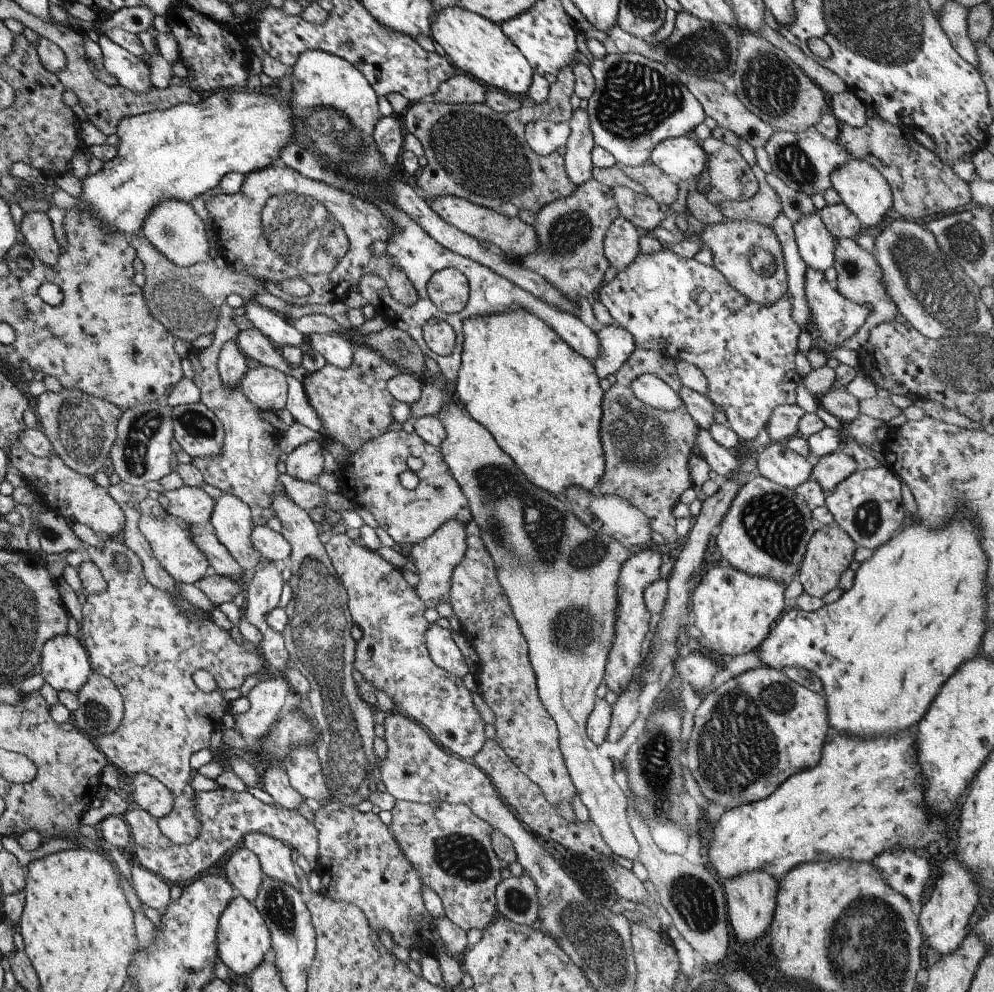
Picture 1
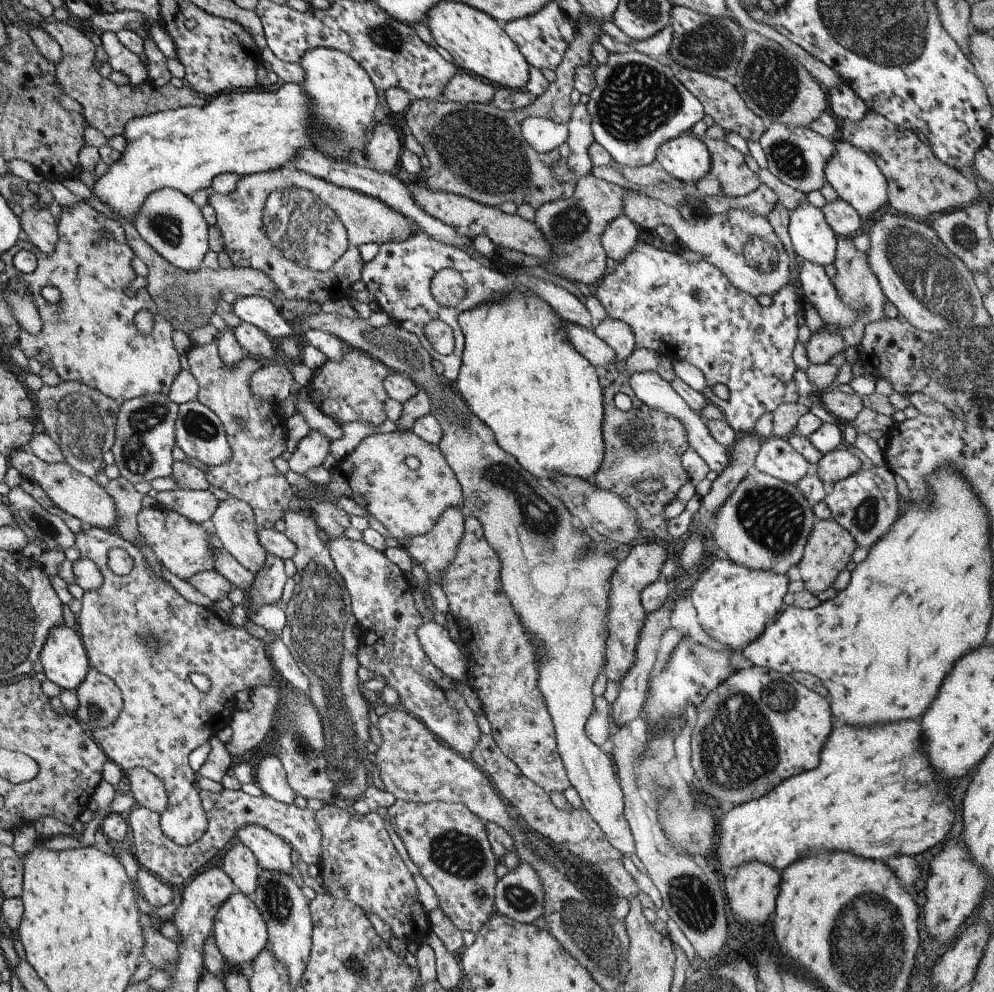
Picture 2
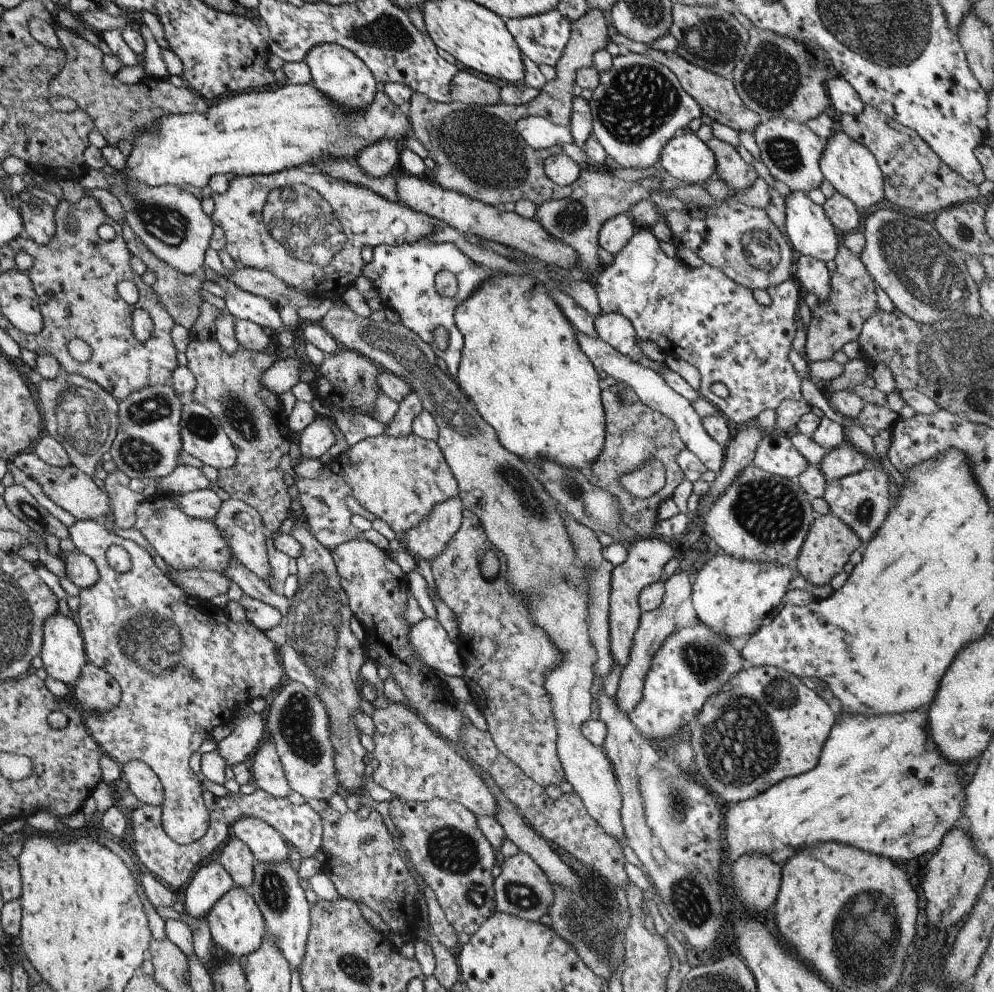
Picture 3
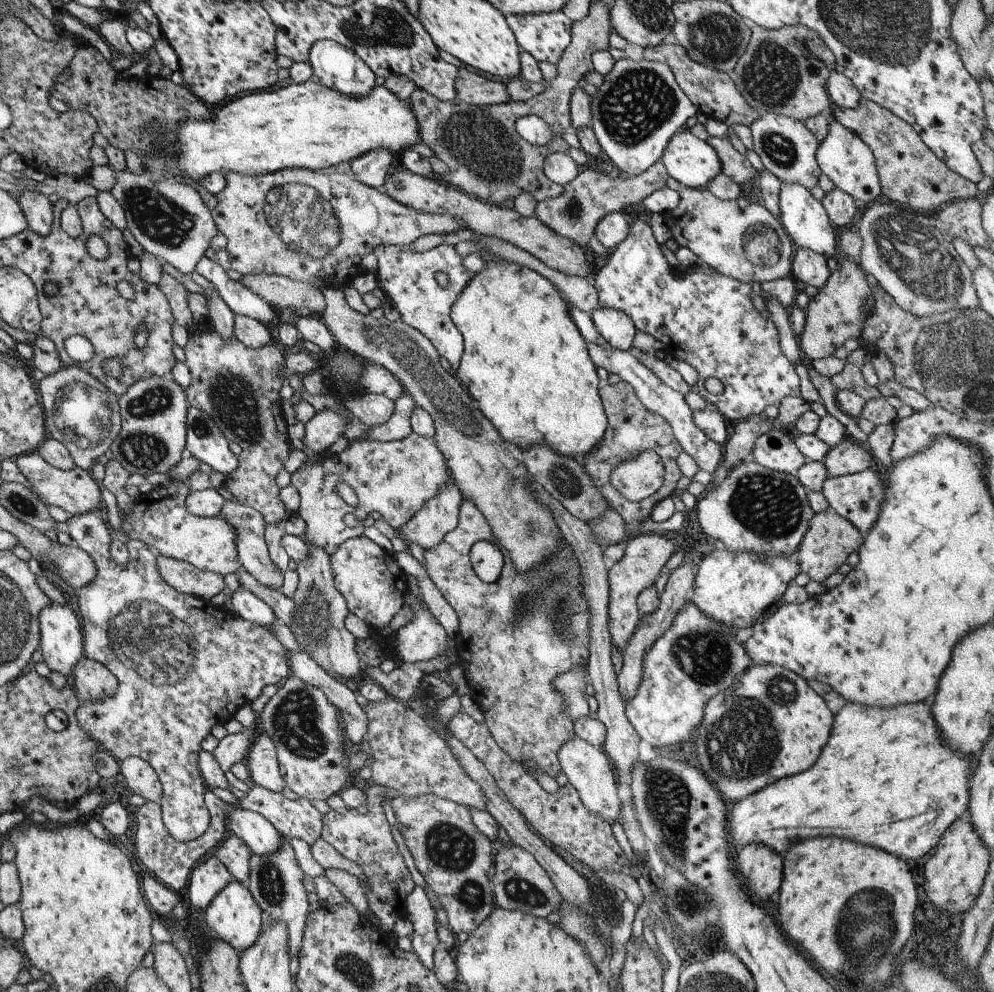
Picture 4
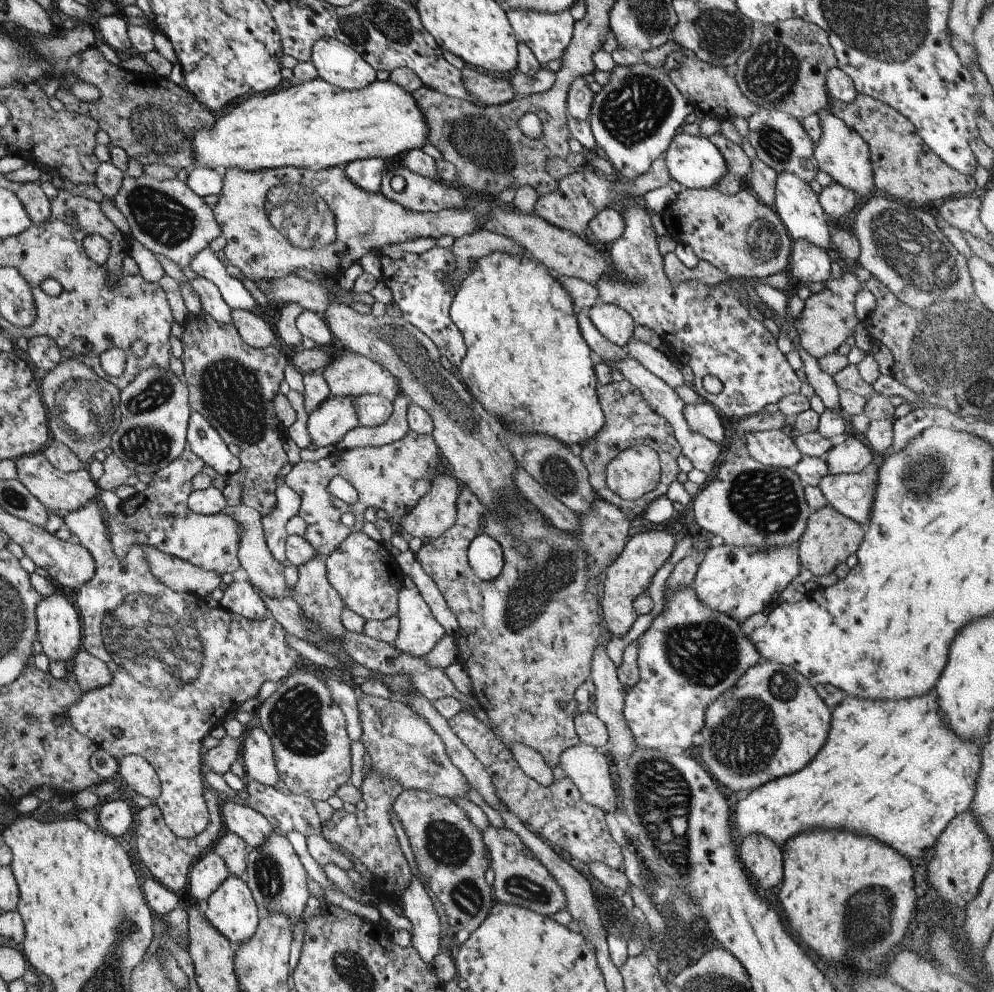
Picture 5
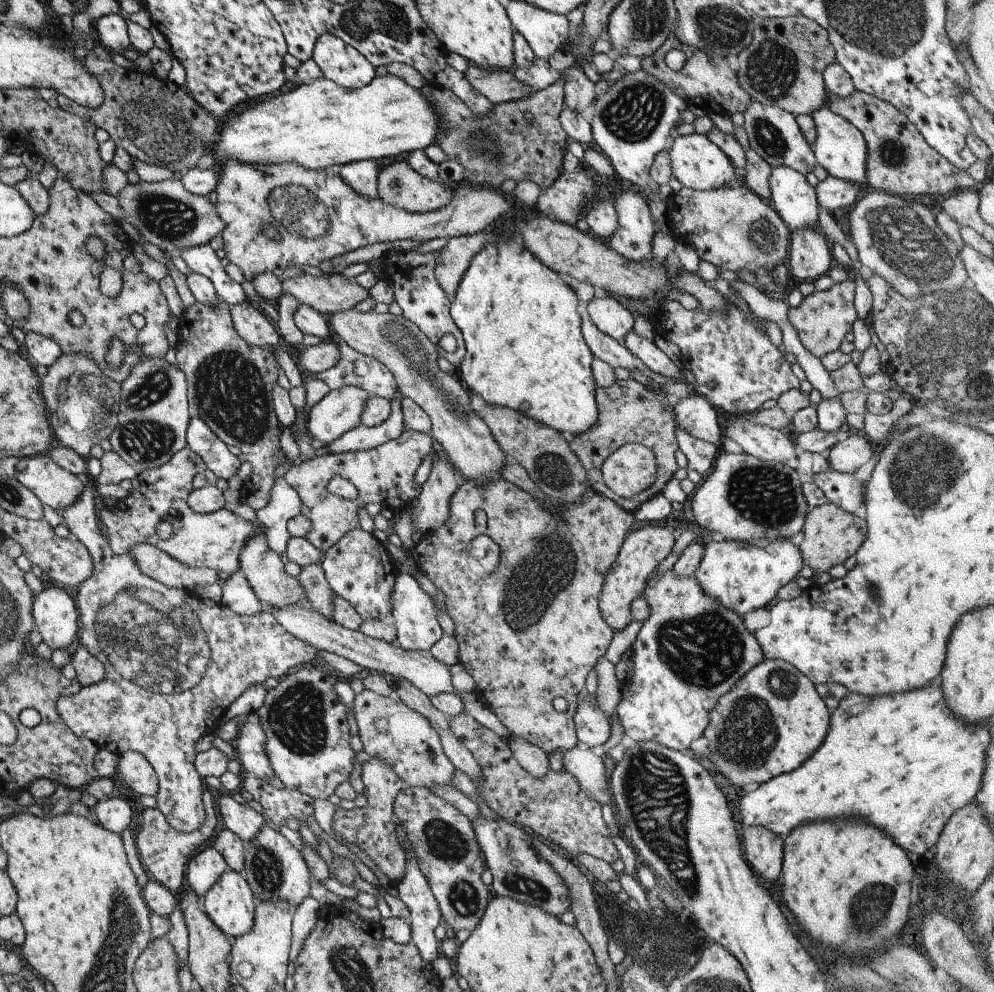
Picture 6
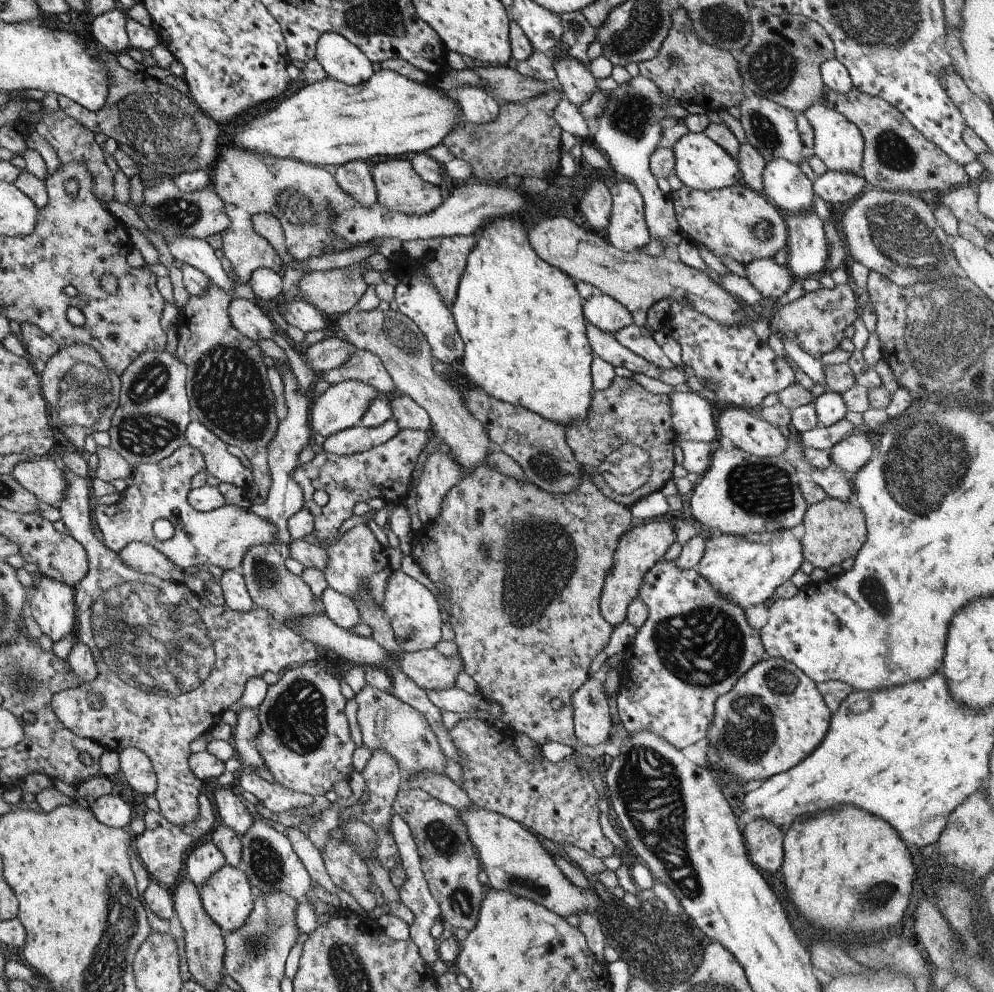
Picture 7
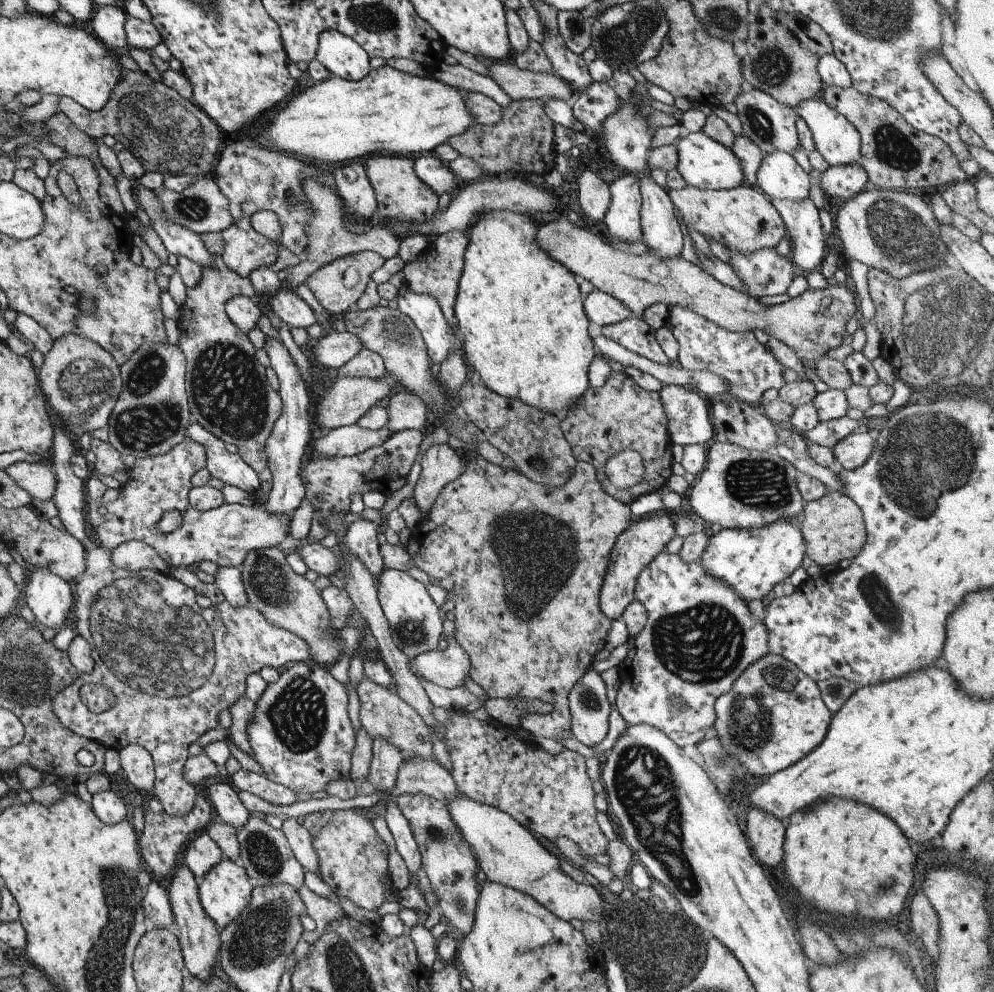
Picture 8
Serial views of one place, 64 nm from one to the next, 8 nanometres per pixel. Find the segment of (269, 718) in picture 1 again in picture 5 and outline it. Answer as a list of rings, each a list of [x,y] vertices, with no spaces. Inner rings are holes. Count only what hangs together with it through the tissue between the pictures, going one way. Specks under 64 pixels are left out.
[[[225,735],[221,738],[219,746],[207,750],[207,752],[200,757],[199,764],[201,764],[201,774],[203,774],[203,770],[211,770],[211,772],[220,775],[229,771],[229,766],[237,760],[240,751],[241,739],[229,738],[229,736]]]

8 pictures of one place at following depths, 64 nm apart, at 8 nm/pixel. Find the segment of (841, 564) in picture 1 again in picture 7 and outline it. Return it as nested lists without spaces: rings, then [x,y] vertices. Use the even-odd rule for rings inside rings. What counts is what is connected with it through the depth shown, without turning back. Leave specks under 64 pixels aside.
[[[829,496],[817,504],[807,505],[801,524],[803,525],[803,537],[800,539],[802,556],[811,564],[812,568],[827,570],[829,566],[835,566],[835,564],[843,562],[845,558],[855,557],[866,539],[866,526],[862,510],[854,502],[839,502],[837,498],[829,498]]]

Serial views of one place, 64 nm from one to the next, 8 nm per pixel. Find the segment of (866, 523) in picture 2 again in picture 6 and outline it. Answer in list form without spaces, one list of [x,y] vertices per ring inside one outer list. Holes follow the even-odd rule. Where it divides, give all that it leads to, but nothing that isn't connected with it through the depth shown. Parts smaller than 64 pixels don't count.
[[[831,469],[815,474],[812,479],[825,498],[833,502],[837,508],[864,518],[865,481],[851,476],[851,473],[841,473]]]

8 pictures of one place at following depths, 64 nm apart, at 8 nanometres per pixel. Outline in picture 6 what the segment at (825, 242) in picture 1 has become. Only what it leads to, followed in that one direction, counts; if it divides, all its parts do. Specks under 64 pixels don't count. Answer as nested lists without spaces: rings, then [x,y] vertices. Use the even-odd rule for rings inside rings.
[[[771,166],[767,184],[769,184],[768,202],[790,232],[795,232],[796,227],[799,230],[815,230],[817,228],[817,208],[819,208],[819,205],[814,188],[807,183],[802,174],[795,172],[789,166]]]

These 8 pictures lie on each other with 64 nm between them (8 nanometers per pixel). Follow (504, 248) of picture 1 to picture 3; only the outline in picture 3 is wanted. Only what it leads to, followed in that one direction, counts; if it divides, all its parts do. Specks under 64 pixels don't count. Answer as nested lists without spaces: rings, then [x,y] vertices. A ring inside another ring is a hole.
[[[402,173],[394,179],[397,200],[409,209],[437,218],[460,234],[473,234],[481,239],[498,242],[540,262],[574,272],[575,262],[577,262],[575,250],[569,244],[563,244],[560,239],[545,232],[543,226],[534,218],[526,219],[515,211],[507,212],[501,207],[487,205],[455,190],[445,190],[431,182],[426,176],[417,177]]]

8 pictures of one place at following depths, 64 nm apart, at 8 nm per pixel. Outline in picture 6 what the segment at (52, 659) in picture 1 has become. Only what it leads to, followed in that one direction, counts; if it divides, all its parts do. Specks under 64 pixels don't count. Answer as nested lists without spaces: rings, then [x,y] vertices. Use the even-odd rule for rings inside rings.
[[[53,584],[33,594],[31,616],[49,650],[71,650],[77,643],[77,611],[66,592]]]

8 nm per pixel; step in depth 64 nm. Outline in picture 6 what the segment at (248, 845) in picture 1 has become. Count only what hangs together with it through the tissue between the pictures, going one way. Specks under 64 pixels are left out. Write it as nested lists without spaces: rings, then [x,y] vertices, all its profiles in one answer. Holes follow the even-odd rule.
[[[222,792],[219,796],[217,808],[224,828],[239,836],[243,843],[253,840],[257,830],[261,830],[263,824],[269,823],[261,814],[243,801],[229,796],[227,792]]]

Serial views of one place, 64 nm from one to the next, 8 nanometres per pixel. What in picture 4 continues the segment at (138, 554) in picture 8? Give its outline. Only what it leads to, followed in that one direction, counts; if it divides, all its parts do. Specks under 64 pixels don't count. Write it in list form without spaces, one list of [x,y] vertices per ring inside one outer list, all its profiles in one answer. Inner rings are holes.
[[[157,554],[155,568],[161,580],[177,592],[209,601],[217,592],[226,591],[223,575],[199,570],[183,560],[173,560]]]

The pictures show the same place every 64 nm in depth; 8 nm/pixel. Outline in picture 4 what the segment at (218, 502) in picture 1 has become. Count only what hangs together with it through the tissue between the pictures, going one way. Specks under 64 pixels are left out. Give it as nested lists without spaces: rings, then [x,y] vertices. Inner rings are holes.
[[[224,500],[218,516],[219,518],[223,518],[225,522],[229,522],[229,526],[233,526],[237,560],[245,568],[245,572],[251,578],[257,580],[261,586],[267,586],[271,590],[279,590],[283,582],[282,573],[281,570],[277,570],[277,566],[269,558],[264,541],[265,525],[261,514],[257,510],[241,504],[239,501],[229,502],[228,500]]]

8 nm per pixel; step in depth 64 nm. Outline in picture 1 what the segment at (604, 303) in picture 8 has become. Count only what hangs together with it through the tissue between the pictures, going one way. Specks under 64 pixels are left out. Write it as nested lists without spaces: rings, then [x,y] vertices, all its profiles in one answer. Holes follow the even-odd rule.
[[[615,324],[603,326],[595,334],[601,346],[601,354],[590,363],[597,378],[601,379],[609,374],[615,374],[619,366],[629,358],[635,349],[634,340],[625,328]]]

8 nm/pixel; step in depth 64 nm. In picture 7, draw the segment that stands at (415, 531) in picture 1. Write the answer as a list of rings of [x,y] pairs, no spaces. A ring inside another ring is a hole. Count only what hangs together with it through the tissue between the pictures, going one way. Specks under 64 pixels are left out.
[[[400,429],[393,438],[369,450],[350,454],[327,454],[317,449],[314,456],[305,464],[297,465],[293,480],[301,488],[303,506],[313,516],[313,538],[315,544],[327,542],[337,536],[337,528],[352,515],[355,502],[367,502],[371,498],[381,498],[385,504],[402,504],[411,486],[411,472],[417,456],[427,444],[424,432],[411,429]],[[323,490],[327,494],[327,503],[318,506],[313,501],[313,492]]]

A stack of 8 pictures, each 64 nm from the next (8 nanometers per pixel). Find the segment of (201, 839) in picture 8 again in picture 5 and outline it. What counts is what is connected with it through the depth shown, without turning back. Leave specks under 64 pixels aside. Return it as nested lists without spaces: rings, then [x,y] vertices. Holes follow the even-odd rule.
[[[209,851],[190,867],[187,892],[193,900],[206,900],[227,876],[229,872],[223,860],[214,851]]]

